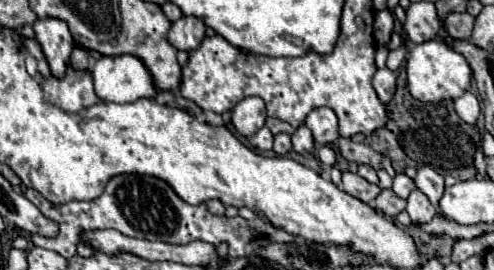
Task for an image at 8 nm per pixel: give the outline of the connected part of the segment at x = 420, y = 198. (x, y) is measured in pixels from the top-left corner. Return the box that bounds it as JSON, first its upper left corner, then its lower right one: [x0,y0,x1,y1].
[407,190,437,226]

